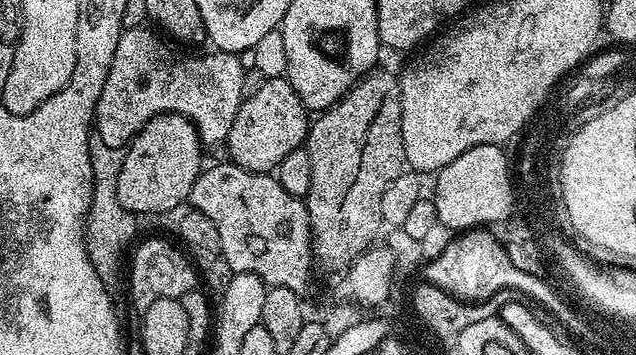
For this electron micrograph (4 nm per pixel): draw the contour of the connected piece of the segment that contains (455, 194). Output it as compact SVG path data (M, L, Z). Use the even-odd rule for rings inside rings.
M496 144L476 146L437 172L438 185L434 188L432 199L440 224L448 230L469 230L493 226L509 215L516 201L516 188L512 183L512 168L510 172L510 164L502 152L505 151Z

